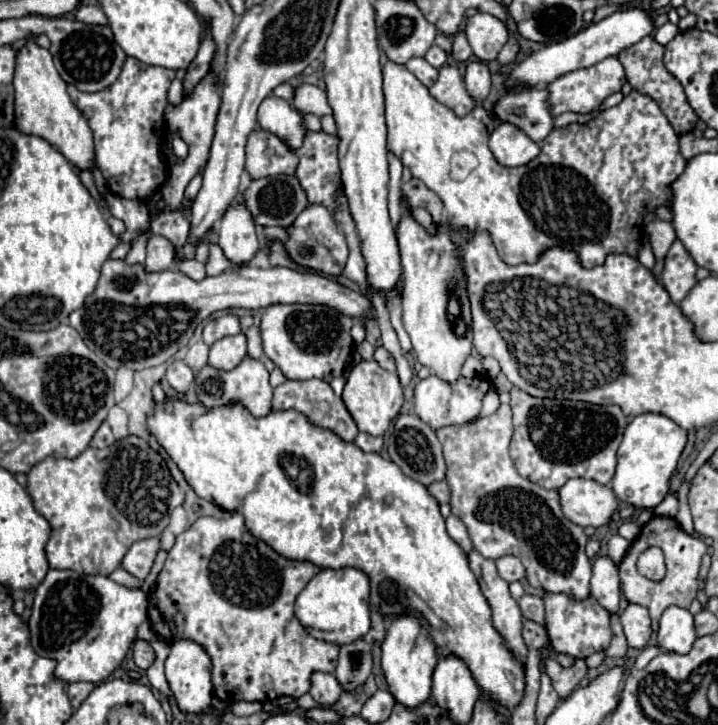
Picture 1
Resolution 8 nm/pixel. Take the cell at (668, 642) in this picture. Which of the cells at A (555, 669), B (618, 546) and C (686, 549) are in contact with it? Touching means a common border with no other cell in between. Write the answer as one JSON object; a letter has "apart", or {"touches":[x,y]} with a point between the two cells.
{"A":"apart","B":"apart","C":{"touches":[665,610]}}

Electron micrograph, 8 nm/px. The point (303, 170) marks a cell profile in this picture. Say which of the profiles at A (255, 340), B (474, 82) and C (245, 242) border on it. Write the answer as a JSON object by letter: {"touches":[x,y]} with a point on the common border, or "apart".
{"A":"apart","B":"apart","C":"apart"}

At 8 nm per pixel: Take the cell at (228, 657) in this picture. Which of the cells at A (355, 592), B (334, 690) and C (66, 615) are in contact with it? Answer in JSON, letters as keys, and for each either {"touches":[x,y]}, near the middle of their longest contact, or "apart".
{"A":{"touches":[299,620]},"B":{"touches":[312,677]},"C":{"touches":[147,608]}}

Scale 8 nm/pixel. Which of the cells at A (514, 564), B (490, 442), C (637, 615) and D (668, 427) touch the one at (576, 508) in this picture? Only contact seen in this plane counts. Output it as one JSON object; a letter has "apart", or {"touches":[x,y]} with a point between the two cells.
{"A":"apart","B":{"touches":[565,514]},"C":"apart","D":{"touches":[614,493]}}

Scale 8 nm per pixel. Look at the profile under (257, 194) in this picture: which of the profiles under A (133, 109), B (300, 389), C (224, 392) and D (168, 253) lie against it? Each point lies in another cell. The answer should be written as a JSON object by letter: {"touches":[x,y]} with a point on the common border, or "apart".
{"A":"apart","B":"apart","C":"apart","D":"apart"}

